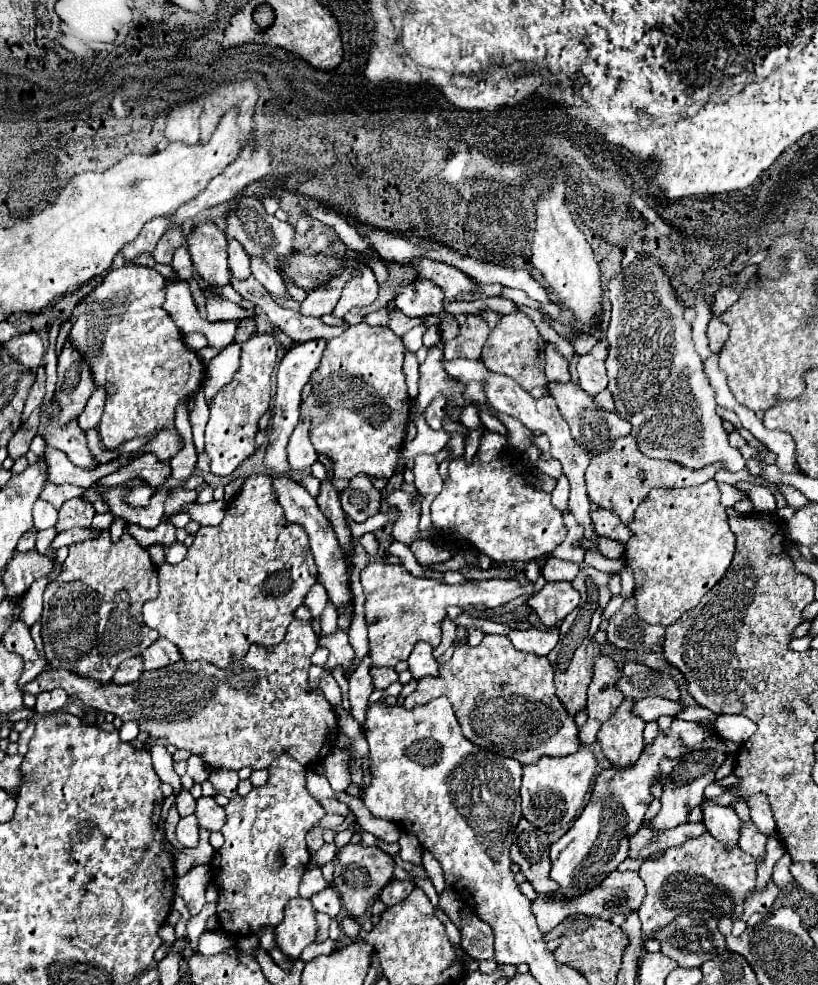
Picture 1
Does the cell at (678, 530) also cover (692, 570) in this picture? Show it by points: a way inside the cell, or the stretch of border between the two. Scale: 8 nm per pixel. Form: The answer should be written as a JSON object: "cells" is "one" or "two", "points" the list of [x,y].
{"cells":"one","points":[[696,568]]}

